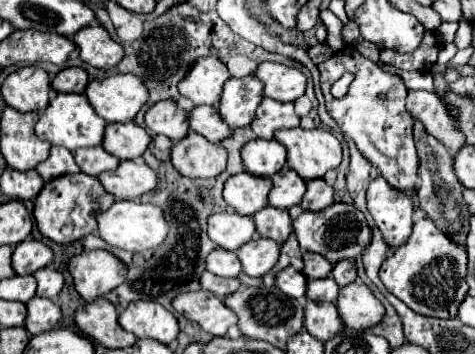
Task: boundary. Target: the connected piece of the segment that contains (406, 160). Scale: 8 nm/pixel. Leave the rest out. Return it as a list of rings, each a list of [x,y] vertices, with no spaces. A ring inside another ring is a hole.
[[[346,45],[340,51],[336,51],[328,61],[318,65],[320,69],[320,87],[326,99],[326,109],[330,117],[340,125],[342,133],[348,135],[358,151],[380,169],[382,177],[396,189],[410,191],[416,183],[416,171],[418,171],[418,155],[412,141],[412,117],[404,107],[404,97],[408,93],[404,81],[398,75],[392,75],[378,65],[374,65],[370,59],[360,55],[360,51],[354,45]],[[350,71],[354,75],[354,81],[346,93],[346,97],[336,99],[330,93],[332,83],[342,75]]]

